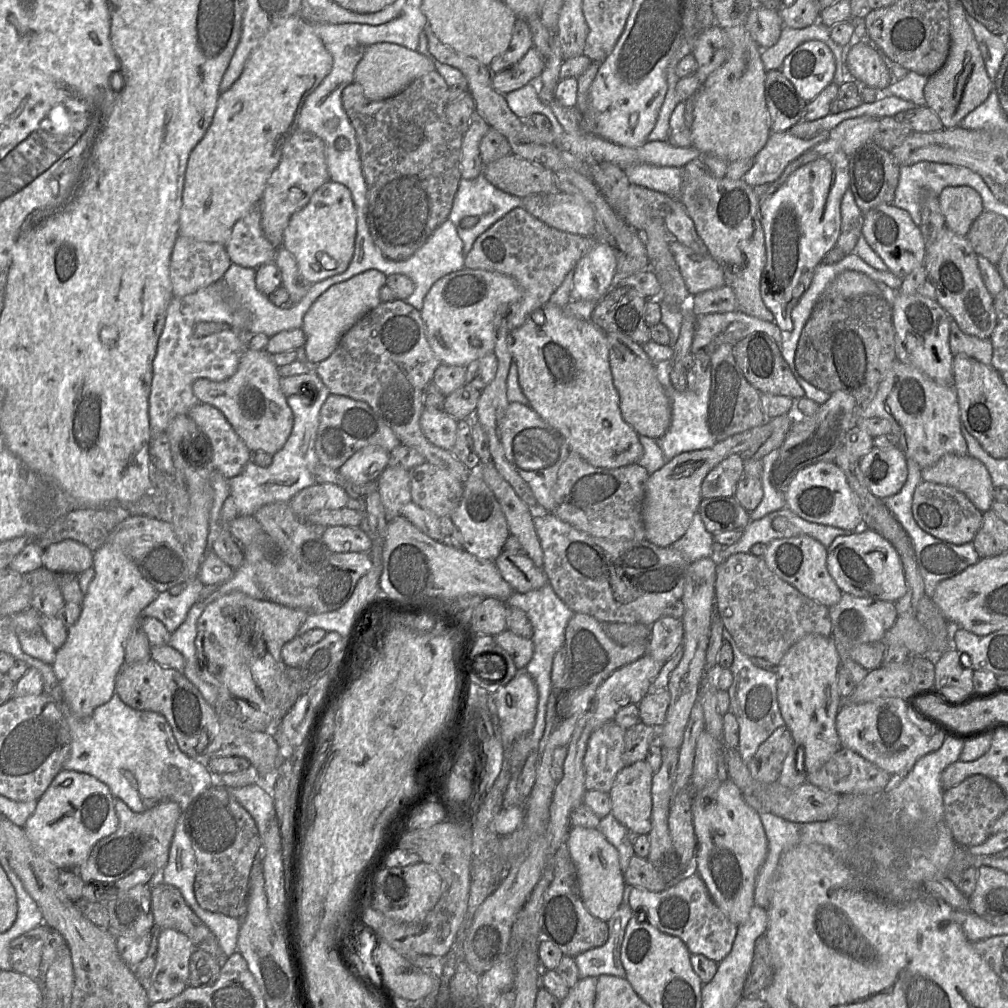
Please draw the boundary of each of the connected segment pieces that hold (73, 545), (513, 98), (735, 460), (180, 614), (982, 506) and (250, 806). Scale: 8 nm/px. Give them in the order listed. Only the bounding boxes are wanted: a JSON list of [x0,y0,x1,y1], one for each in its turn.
[[42,539,93,575],[504,83,564,134],[702,453,744,498],[142,576,203,634],[921,454,995,513],[228,784,276,841]]

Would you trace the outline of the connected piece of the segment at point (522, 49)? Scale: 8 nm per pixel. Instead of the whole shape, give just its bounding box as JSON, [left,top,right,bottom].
[489,17,533,74]

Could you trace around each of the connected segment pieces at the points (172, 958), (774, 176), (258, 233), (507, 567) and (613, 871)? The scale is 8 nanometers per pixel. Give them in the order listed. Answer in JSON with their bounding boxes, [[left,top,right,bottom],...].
[[145,928,195,1003],[742,132,829,186],[225,208,277,269],[494,549,549,593],[566,827,626,922]]

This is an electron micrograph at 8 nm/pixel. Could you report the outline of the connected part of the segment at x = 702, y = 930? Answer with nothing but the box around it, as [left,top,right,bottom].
[629,870,738,963]

